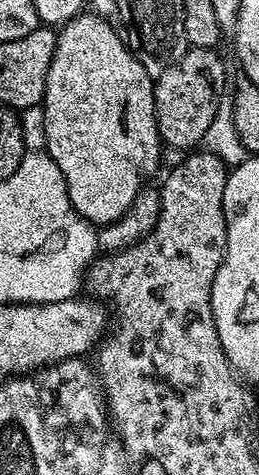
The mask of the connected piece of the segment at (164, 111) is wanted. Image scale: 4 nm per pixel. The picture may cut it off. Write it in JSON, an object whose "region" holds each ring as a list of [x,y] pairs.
{"region":[[[190,48],[179,62],[156,77],[153,100],[162,145],[193,150],[204,141],[211,122],[219,114],[217,103],[225,88],[225,64],[219,53],[211,48]]]}

